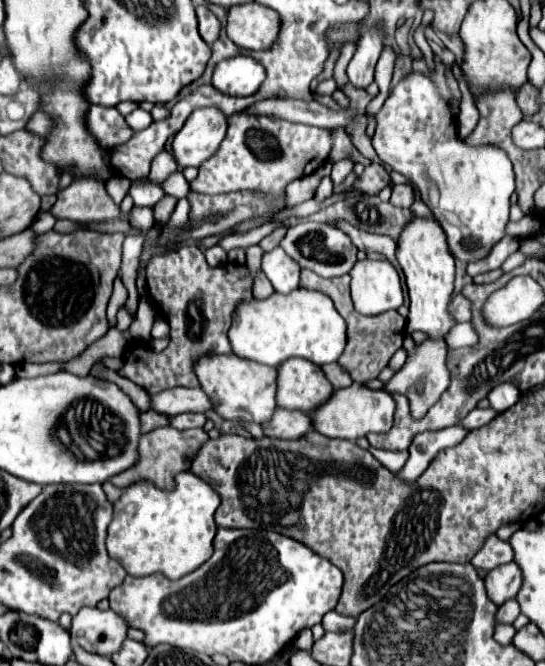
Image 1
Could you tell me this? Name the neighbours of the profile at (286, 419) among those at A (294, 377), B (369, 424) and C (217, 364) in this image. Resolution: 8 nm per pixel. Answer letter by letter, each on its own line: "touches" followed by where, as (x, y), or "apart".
A: touches (293, 410)
B: touches (311, 421)
C: touches (270, 417)

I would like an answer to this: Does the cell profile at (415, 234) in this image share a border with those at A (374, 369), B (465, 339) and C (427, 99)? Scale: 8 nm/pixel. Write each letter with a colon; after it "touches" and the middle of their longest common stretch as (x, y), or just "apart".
A: touches (405, 325)
B: touches (450, 330)
C: touches (445, 235)

